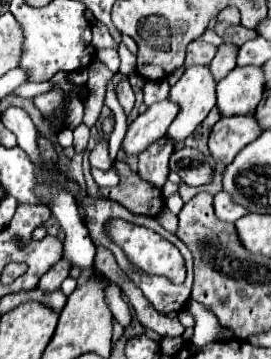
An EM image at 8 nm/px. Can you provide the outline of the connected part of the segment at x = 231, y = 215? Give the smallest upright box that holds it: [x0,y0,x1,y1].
[214,191,248,223]

